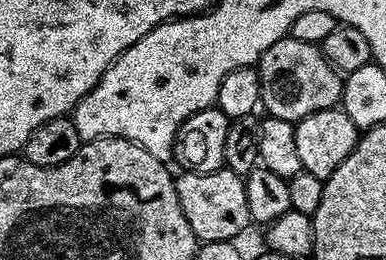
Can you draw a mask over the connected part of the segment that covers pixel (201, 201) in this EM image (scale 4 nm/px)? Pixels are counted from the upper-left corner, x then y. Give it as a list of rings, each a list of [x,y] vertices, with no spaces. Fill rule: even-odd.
[[[226,166],[215,172],[184,171],[175,182],[177,198],[181,202],[181,210],[193,230],[196,241],[210,242],[212,240],[234,241],[252,223],[249,214],[249,198],[247,197],[247,182]]]

